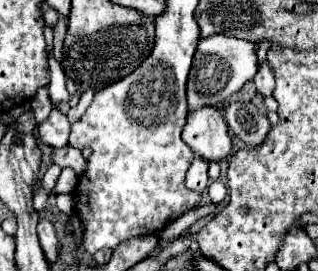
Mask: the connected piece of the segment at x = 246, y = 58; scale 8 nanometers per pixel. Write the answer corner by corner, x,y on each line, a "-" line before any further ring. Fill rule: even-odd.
207,36
199,40
199,46
193,56
193,66
187,80
187,100
189,110
203,106
221,106
223,100
233,96
241,86
257,74
257,44
239,40
233,36

